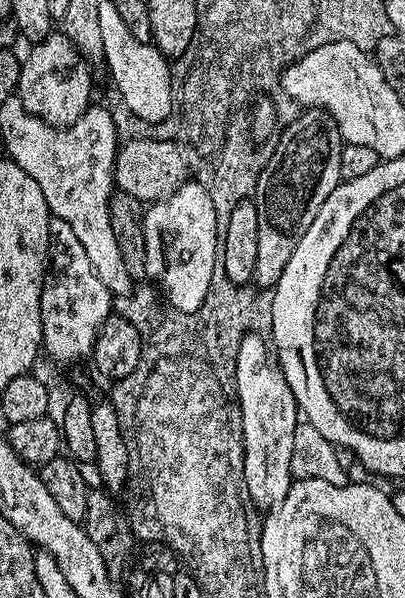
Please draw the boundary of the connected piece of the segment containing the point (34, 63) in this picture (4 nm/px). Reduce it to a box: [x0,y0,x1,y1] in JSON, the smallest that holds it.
[19,31,92,128]

